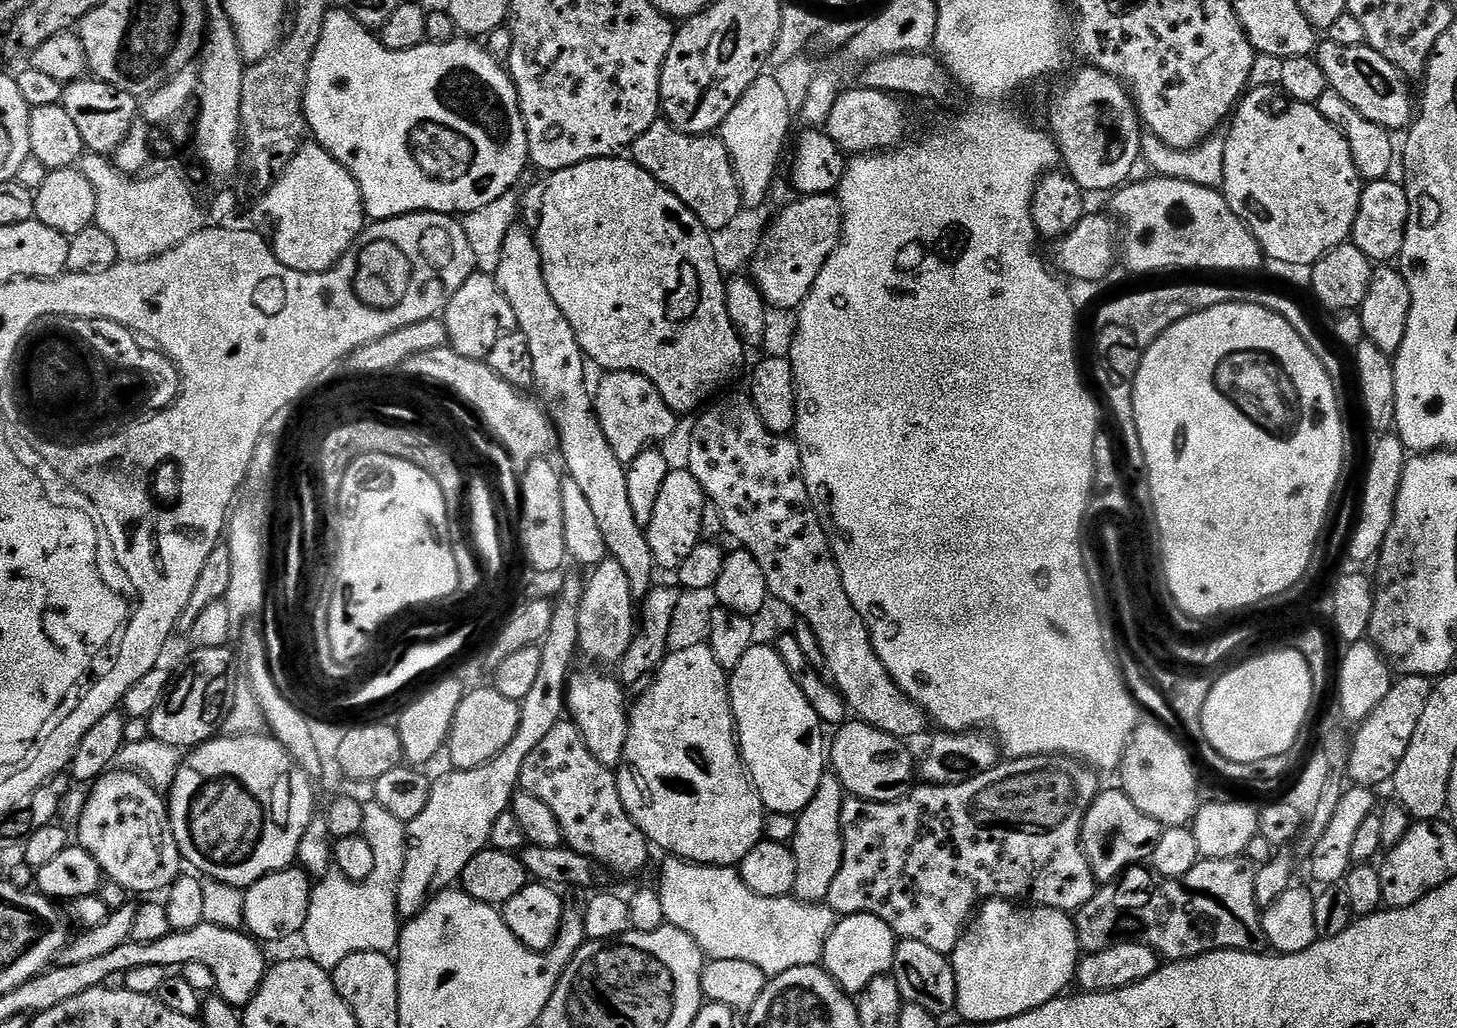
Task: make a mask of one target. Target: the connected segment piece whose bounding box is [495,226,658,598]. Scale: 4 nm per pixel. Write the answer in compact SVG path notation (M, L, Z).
M515 226L506 234L495 277L502 294L506 294L506 302L510 302L514 309L517 329L526 334L526 342L530 342L530 358L534 358L532 382L535 391L540 391L539 399L546 405L546 411L556 426L558 452L564 455L563 467L566 472L568 467L567 475L578 482L582 495L590 502L598 527L602 529L602 538L606 538L608 556L626 570L633 597L643 598L652 591L652 575L657 575L658 569L654 554L650 554L645 529L638 526L630 506L630 494L626 490L628 469L618 454L610 450L606 434L602 434L590 384L588 388L584 381L586 357L578 346L570 322L566 322L566 314L562 314L562 310L558 310L558 302L550 298L536 237L527 227Z

